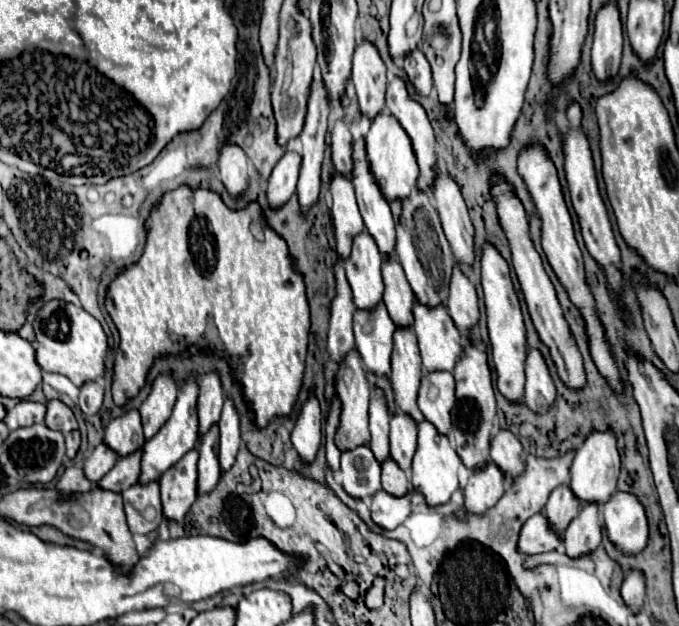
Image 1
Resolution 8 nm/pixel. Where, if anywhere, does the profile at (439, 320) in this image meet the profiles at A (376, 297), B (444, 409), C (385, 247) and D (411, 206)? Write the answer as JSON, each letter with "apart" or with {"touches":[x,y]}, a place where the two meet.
{"A":"apart","B":{"touches":[439,371]},"C":"apart","D":{"touches":[428,305]}}

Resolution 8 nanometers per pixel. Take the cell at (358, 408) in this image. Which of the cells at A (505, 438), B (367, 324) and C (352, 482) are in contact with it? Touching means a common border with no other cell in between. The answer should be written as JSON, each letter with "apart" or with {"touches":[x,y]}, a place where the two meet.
{"A":"apart","B":{"touches":[361,359]},"C":{"touches":[354,447]}}

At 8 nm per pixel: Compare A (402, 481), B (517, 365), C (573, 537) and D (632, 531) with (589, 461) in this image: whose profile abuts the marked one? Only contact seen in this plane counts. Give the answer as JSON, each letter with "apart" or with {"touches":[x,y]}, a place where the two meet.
{"A":"apart","B":"apart","C":{"touches":[593,503]},"D":{"touches":[608,499]}}

